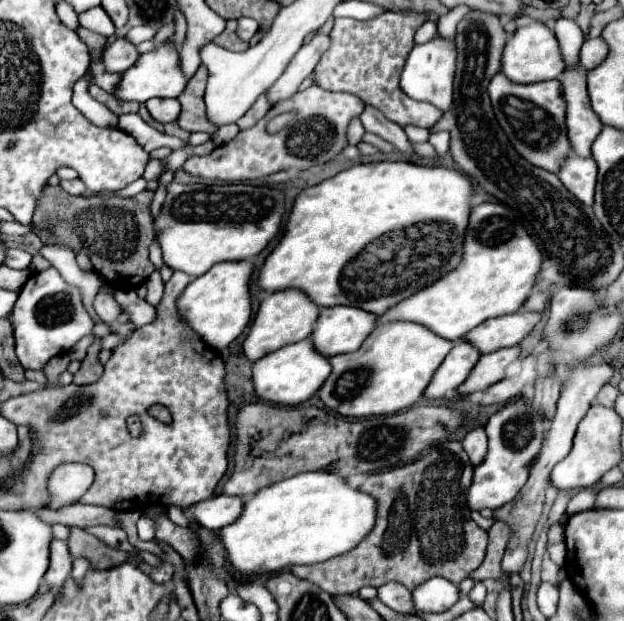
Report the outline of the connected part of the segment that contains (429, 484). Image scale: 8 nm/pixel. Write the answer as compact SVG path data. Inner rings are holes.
M446 442L434 448L430 454L422 456L420 460L406 464L402 468L370 474L360 490L372 494L378 500L378 516L376 516L374 530L356 546L356 550L350 550L348 554L336 556L320 564L292 566L290 572L302 580L308 580L320 586L332 596L358 592L364 586L378 588L384 582L400 582L406 588L414 590L416 586L420 586L422 582L434 576L442 576L454 584L462 582L464 578L468 578L470 572L474 572L482 564L486 546L488 546L488 532L476 526L476 522L472 522L470 518L466 492L468 492L468 486L472 484L472 474L474 470L460 442Z

